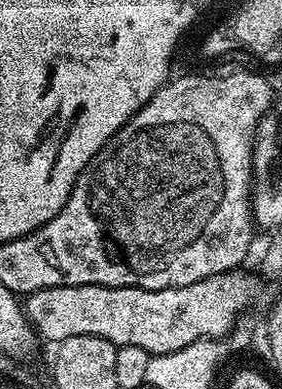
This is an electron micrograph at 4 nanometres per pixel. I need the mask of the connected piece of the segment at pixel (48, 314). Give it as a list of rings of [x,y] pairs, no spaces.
[[[245,269],[229,270],[227,274],[217,274],[208,276],[208,280],[196,280],[196,284],[184,284],[184,288],[164,288],[163,290],[149,290],[148,288],[132,288],[131,286],[57,286],[56,288],[44,288],[31,294],[25,295],[24,309],[26,318],[30,325],[34,327],[34,333],[39,339],[47,338],[50,344],[57,344],[68,340],[68,336],[100,336],[108,340],[116,347],[135,346],[144,348],[151,354],[167,354],[176,352],[180,348],[188,348],[188,344],[196,344],[203,340],[222,340],[235,329],[238,317],[246,310],[246,305],[250,302],[250,297],[254,294],[254,278],[250,274],[245,274]]]

